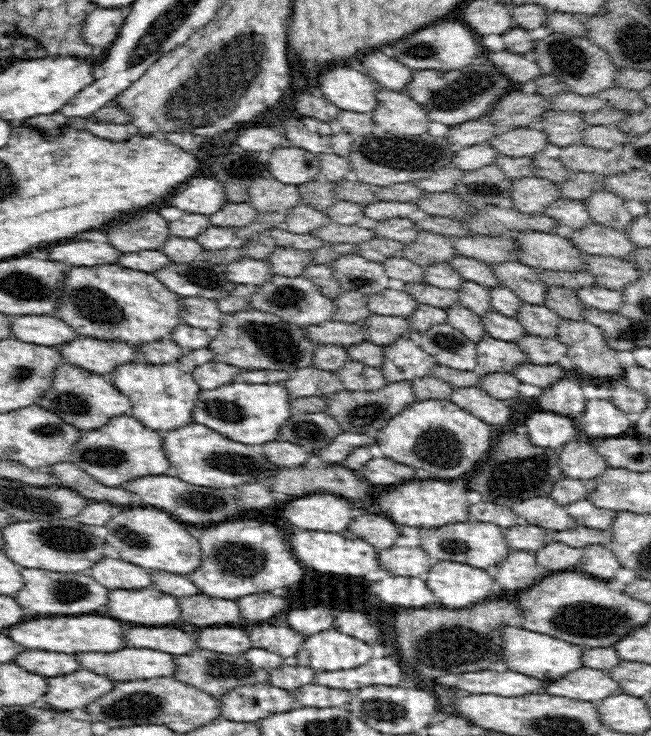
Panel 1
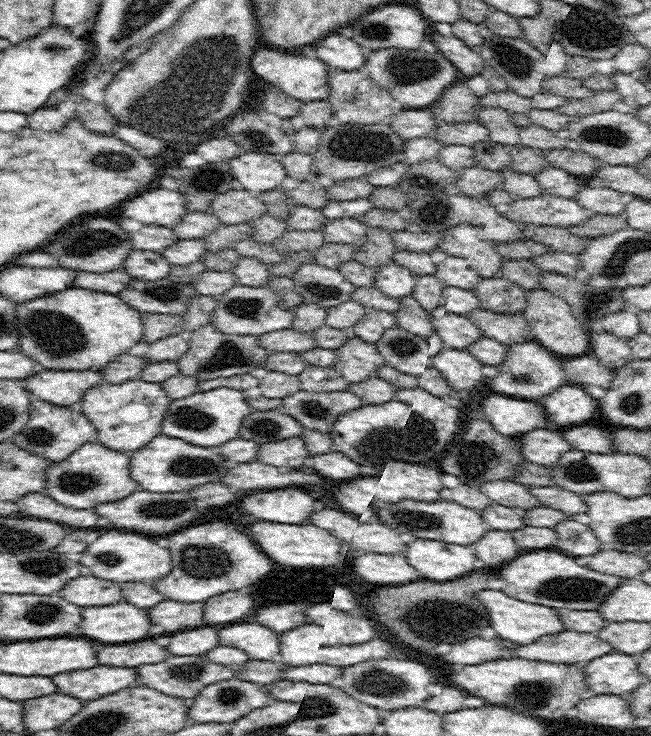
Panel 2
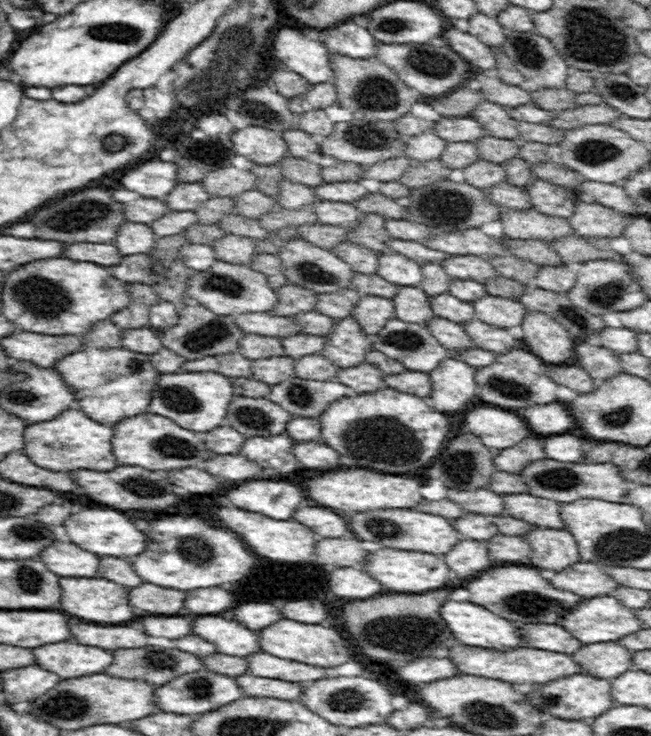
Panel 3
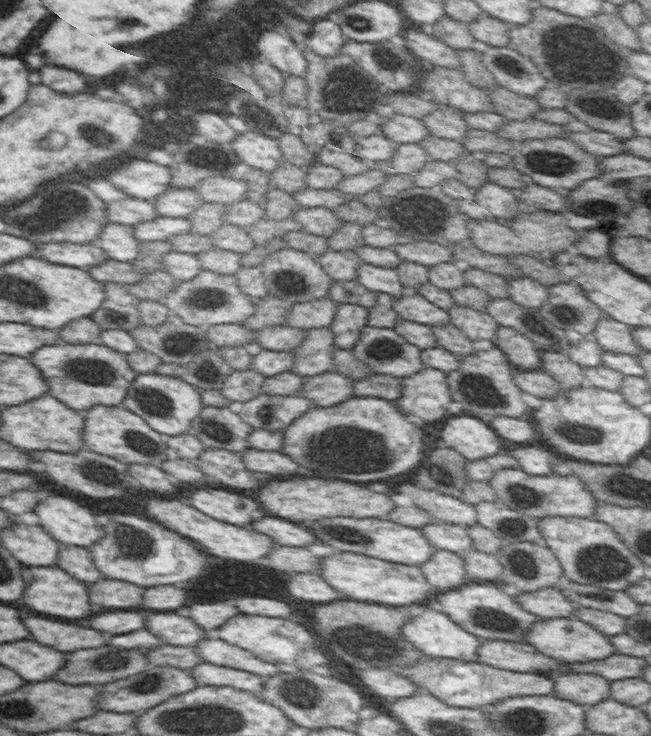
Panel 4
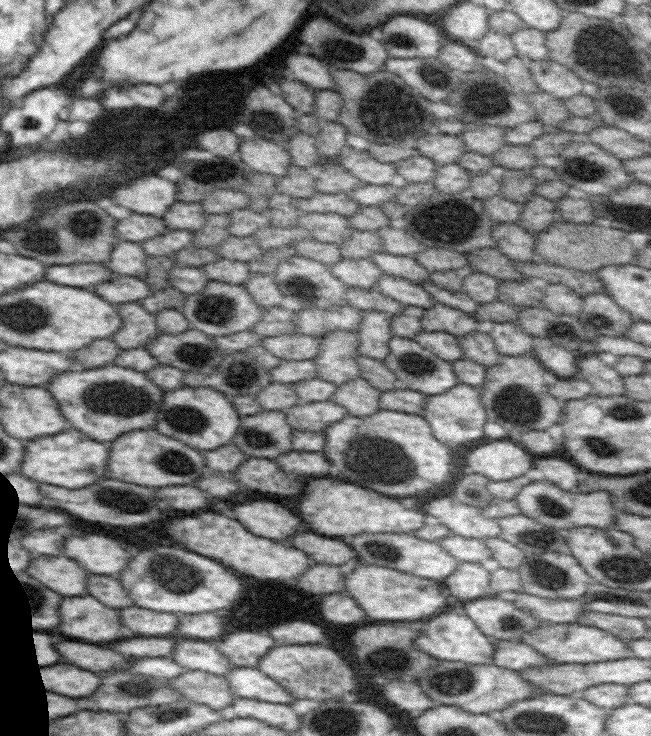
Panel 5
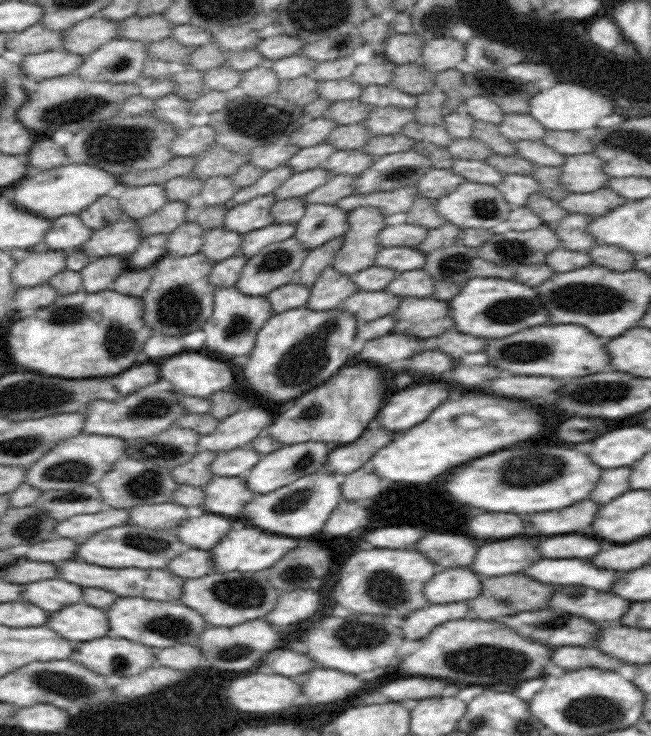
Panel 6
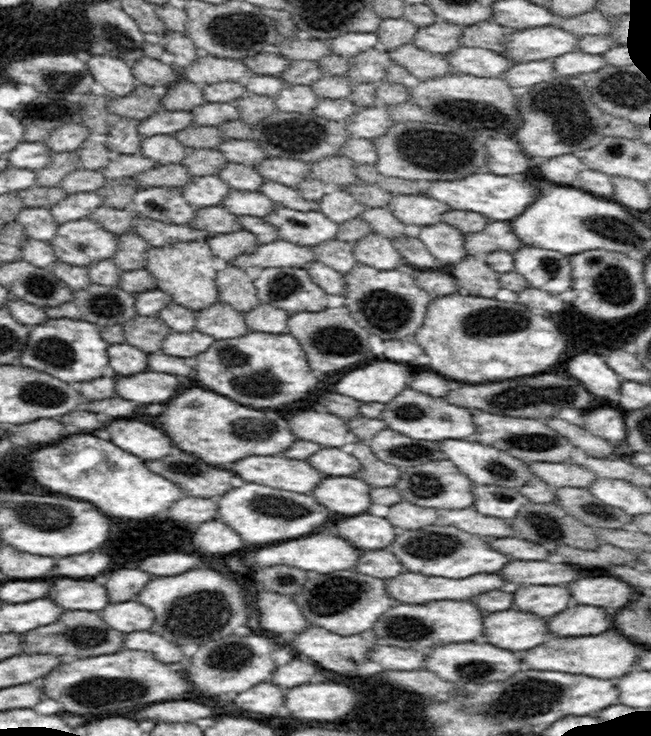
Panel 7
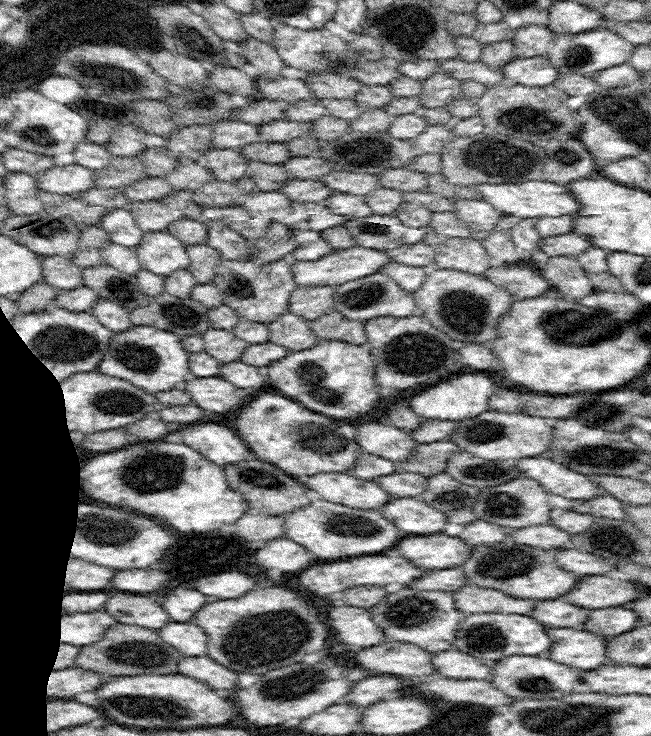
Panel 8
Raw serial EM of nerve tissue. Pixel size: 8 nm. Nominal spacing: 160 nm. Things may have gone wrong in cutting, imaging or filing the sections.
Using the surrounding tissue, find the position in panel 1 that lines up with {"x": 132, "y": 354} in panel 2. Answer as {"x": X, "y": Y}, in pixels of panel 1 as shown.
{"x": 141, "y": 328}

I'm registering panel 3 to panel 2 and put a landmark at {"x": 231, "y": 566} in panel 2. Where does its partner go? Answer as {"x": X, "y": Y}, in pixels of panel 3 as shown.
{"x": 238, "y": 562}

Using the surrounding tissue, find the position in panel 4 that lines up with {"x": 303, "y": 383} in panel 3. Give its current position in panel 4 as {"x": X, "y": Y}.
{"x": 291, "y": 403}

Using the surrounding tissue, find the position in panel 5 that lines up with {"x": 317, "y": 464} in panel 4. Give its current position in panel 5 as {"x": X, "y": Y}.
{"x": 378, "y": 479}

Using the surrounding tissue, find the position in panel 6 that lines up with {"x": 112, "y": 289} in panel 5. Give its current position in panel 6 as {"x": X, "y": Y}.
{"x": 566, "y": 202}

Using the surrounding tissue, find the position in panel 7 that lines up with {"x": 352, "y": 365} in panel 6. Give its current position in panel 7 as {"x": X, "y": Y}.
{"x": 221, "y": 399}

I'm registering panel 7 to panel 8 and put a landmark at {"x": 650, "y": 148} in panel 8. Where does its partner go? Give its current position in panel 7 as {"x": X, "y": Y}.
{"x": 566, "y": 139}

